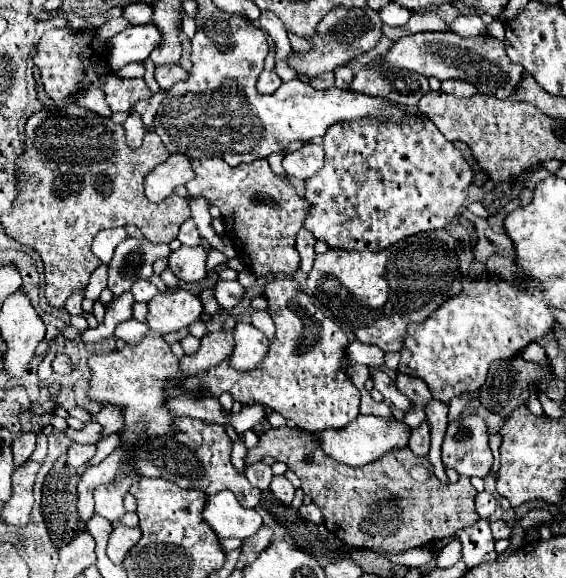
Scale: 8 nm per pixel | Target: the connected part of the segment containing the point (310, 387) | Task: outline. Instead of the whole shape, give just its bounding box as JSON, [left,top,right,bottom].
[173,278,361,432]

